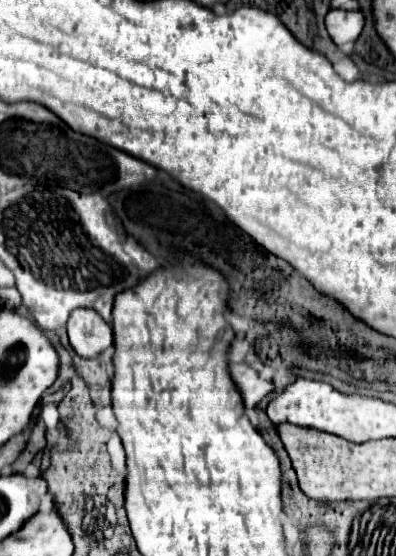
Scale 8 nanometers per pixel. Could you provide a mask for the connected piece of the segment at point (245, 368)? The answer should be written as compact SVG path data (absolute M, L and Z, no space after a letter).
M230 364L230 374L244 398L246 408L254 408L262 398L274 392L274 384L260 378L260 374L248 364Z

